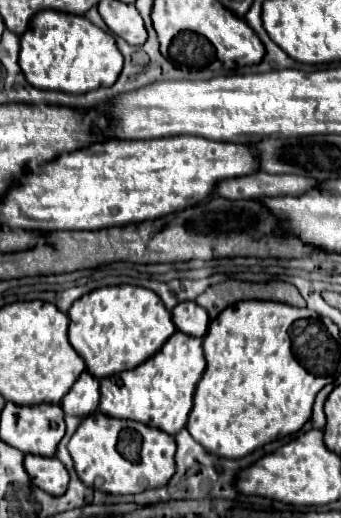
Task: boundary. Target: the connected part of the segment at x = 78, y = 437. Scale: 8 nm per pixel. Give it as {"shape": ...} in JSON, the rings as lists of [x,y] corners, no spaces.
{"shape":[[[95,411],[77,427],[69,441],[69,453],[81,481],[113,495],[133,495],[163,487],[175,473],[175,439],[161,429],[137,421],[125,421]]]}

